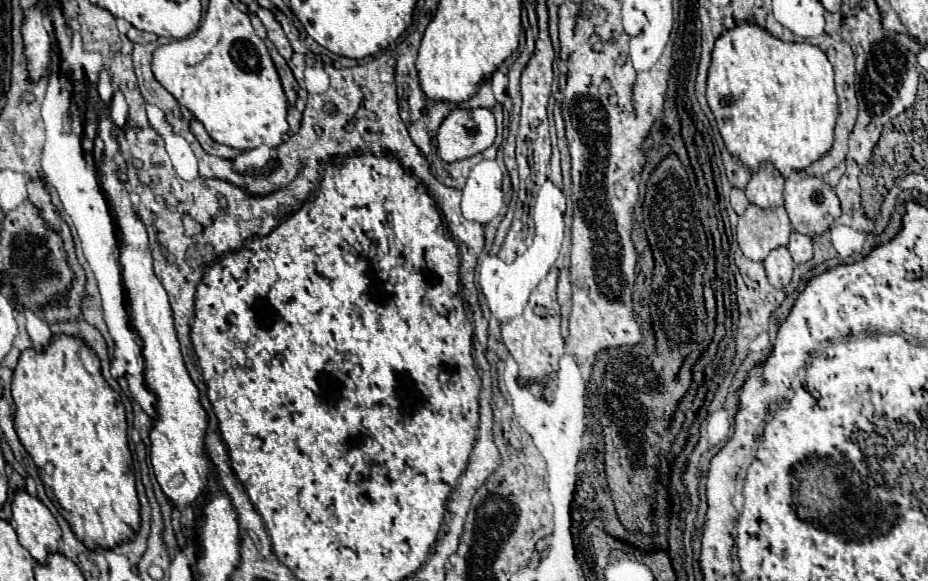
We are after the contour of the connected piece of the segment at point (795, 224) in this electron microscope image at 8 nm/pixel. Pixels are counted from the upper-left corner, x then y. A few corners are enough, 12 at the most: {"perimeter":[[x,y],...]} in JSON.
{"perimeter":[[786,181],[792,229],[822,235],[840,217],[824,181]]}

